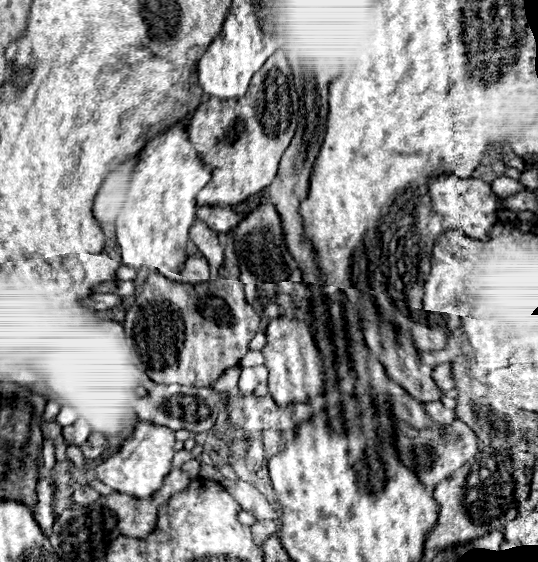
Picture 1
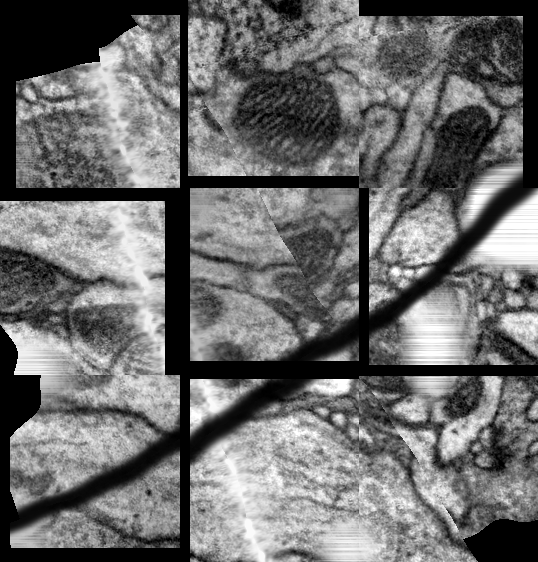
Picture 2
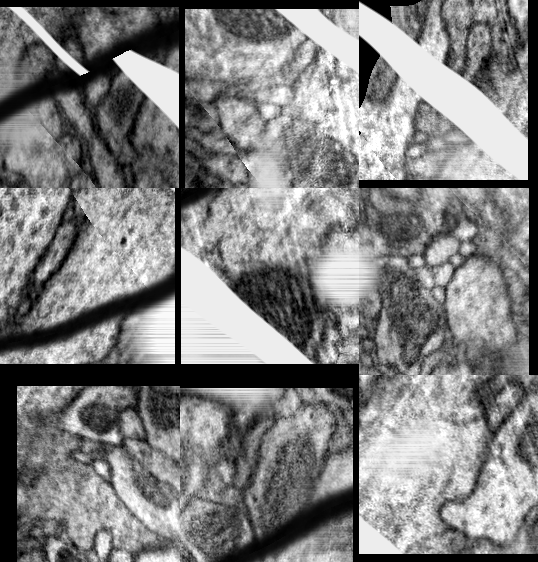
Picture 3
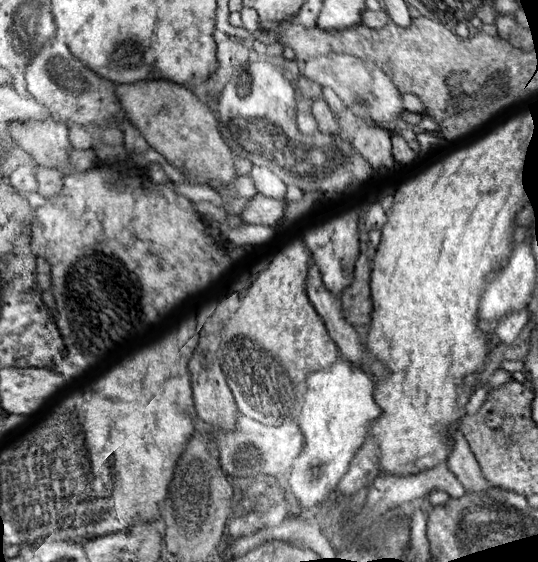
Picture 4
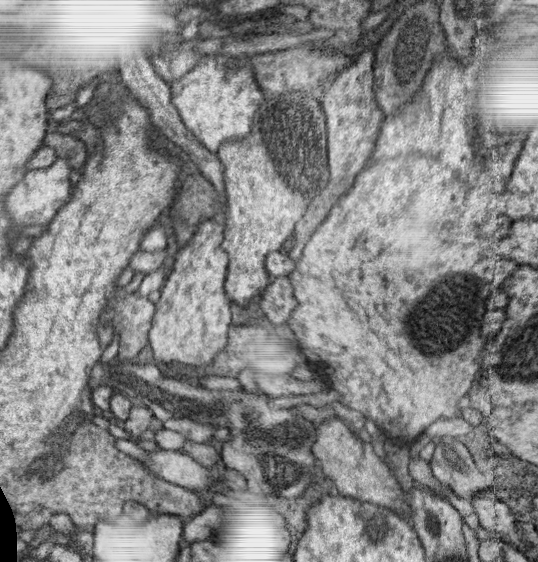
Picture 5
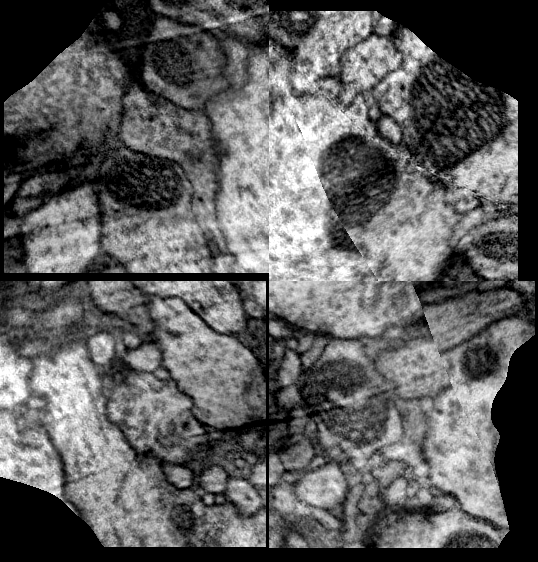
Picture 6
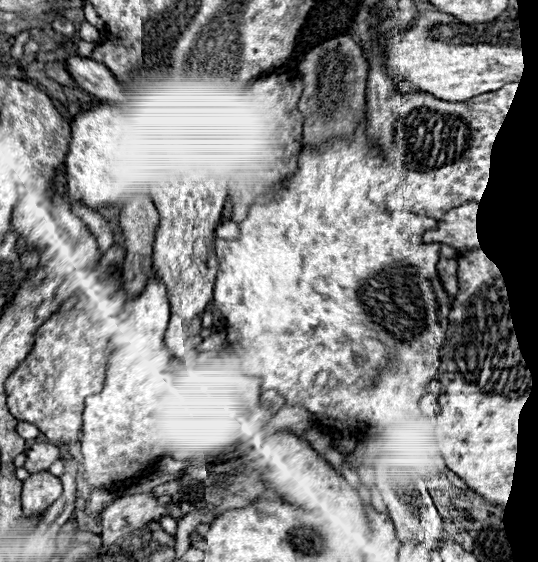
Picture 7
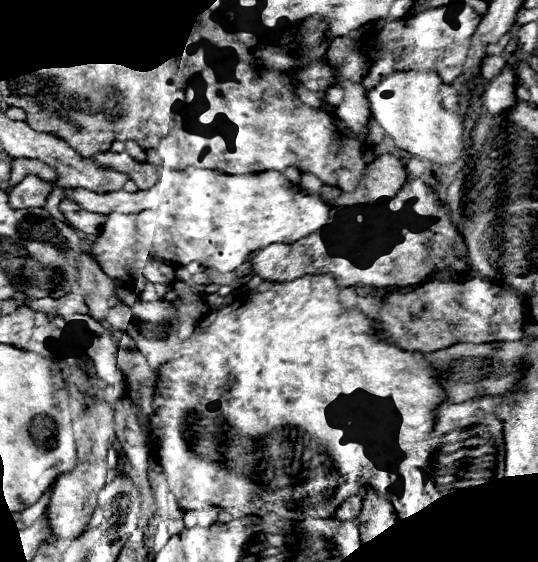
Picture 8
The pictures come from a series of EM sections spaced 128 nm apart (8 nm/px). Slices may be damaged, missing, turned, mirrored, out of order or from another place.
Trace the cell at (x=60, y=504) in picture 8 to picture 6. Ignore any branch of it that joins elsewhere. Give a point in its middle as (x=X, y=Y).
(x=421, y=368)

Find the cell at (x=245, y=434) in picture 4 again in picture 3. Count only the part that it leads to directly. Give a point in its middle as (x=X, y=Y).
(x=222, y=543)

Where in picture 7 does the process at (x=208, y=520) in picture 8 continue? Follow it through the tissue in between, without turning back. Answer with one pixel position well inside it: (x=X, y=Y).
(x=429, y=406)

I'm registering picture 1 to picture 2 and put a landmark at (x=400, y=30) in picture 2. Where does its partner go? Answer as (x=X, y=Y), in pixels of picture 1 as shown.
(x=516, y=432)

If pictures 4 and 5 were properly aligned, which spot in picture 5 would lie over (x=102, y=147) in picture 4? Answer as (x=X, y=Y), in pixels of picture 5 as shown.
(x=404, y=439)

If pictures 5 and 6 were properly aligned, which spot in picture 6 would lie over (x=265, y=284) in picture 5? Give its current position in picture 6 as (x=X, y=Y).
(x=221, y=290)

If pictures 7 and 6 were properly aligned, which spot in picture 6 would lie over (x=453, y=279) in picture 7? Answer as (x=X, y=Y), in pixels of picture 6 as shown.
(x=395, y=117)

